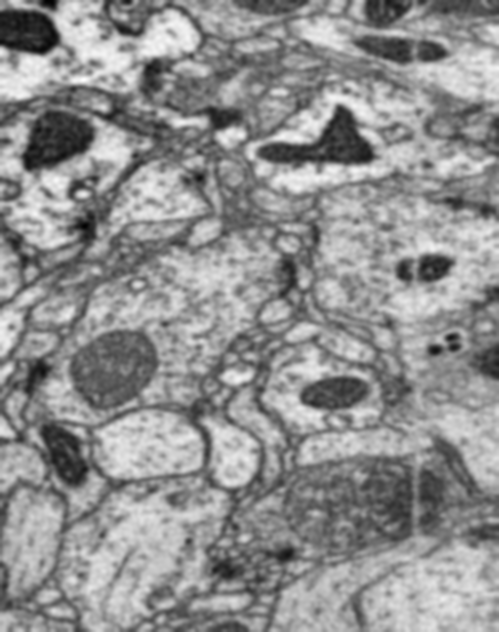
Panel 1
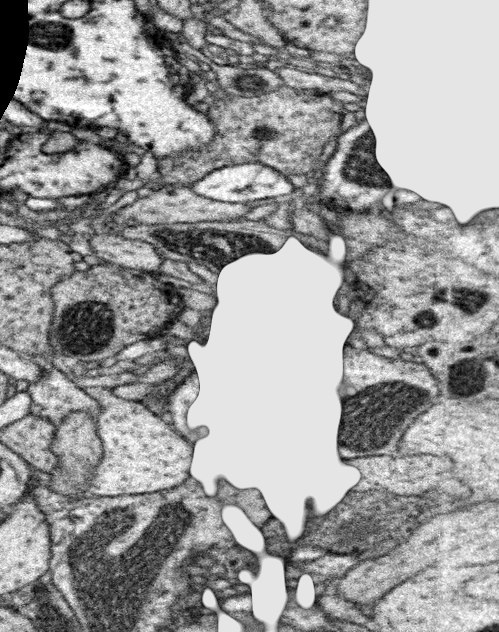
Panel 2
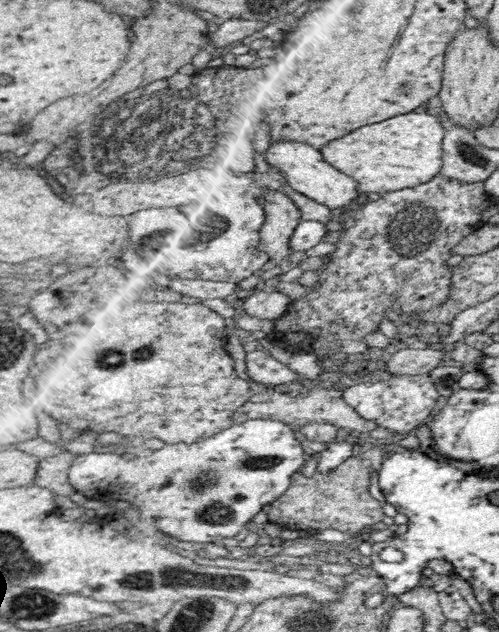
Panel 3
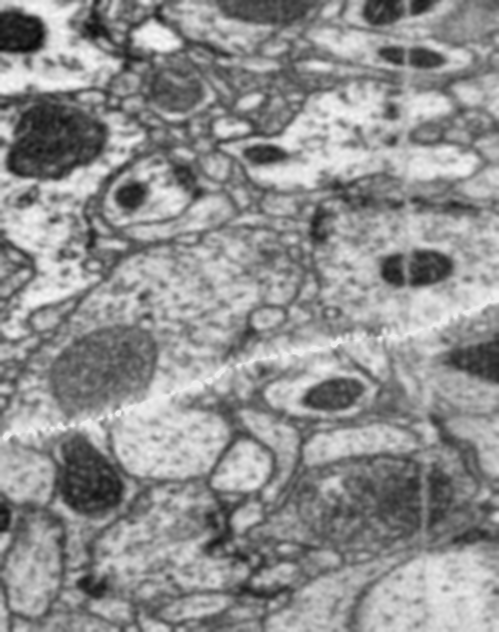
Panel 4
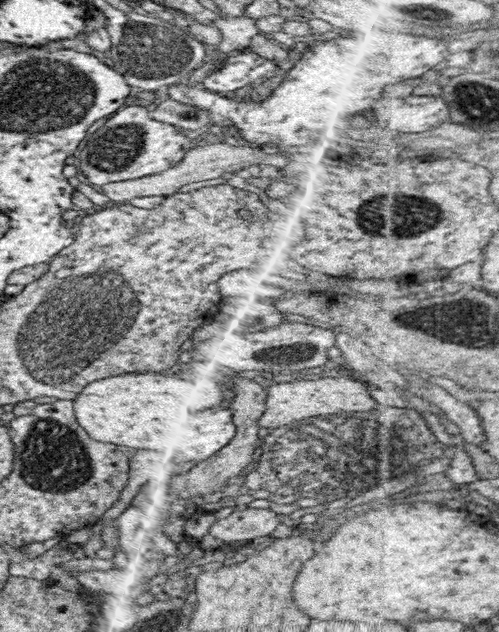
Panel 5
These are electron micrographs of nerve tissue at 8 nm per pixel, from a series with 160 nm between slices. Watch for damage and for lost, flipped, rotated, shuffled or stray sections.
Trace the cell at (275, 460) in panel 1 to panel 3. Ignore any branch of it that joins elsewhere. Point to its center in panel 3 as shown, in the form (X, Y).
(282, 218)

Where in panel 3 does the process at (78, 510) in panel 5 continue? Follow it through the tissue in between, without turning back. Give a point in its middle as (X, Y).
(468, 161)

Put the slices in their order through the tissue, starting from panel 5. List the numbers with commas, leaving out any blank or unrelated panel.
5, 4, 1, 3, 2

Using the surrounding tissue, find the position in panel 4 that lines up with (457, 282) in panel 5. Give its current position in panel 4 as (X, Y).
(493, 323)

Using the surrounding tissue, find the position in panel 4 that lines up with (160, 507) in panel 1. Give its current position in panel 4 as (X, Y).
(169, 504)

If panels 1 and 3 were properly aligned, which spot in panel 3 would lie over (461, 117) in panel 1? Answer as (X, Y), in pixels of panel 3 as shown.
(102, 518)

